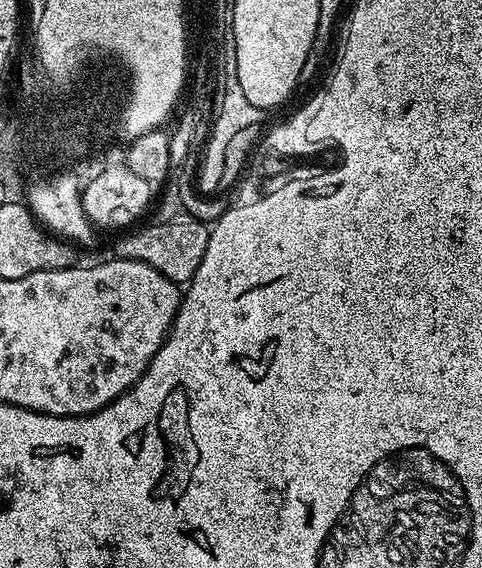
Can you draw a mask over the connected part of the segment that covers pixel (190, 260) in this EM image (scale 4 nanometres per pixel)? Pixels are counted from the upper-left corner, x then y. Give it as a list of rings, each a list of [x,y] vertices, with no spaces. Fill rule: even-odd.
[[[181,218],[161,224],[152,222],[149,228],[141,232],[129,231],[116,244],[115,255],[121,260],[137,260],[146,266],[154,266],[158,274],[166,274],[177,286],[187,285],[192,276],[202,266],[202,254],[206,254],[206,242],[210,231],[209,225],[202,220]]]

